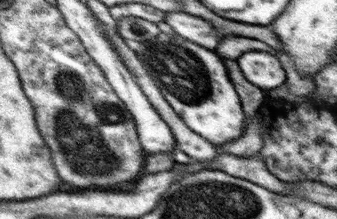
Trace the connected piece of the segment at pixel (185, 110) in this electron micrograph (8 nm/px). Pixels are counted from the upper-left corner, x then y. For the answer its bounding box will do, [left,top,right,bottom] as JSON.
[144,32,245,147]

